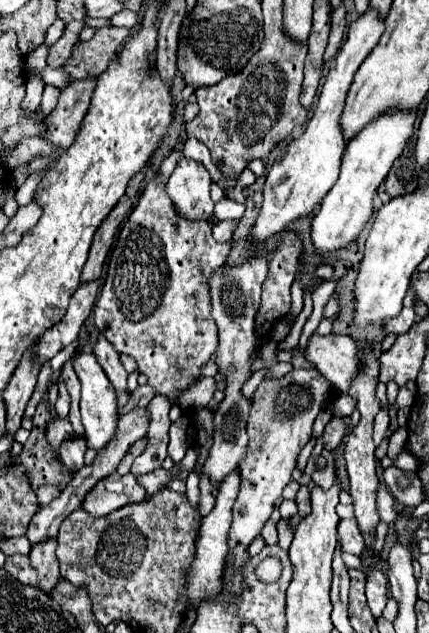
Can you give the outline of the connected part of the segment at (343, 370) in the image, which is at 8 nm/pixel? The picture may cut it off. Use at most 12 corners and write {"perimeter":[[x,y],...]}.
{"perimeter":[[312,333],[304,357],[338,393],[358,373],[352,337]]}

